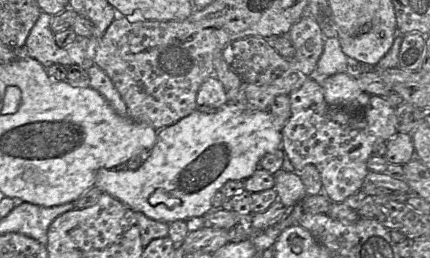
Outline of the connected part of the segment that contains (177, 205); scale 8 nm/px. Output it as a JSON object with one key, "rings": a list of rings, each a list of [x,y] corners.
{"rings":[[[225,104],[224,106],[214,110],[213,112],[201,112],[200,110],[195,110],[175,124],[164,127],[163,129],[160,129],[158,131],[155,145],[151,149],[149,156],[147,157],[145,162],[138,170],[130,171],[126,169],[122,171],[115,171],[101,168],[97,172],[95,186],[99,188],[104,194],[108,194],[121,201],[132,211],[141,212],[145,216],[153,220],[164,222],[167,224],[178,220],[188,221],[192,218],[204,217],[211,211],[213,196],[218,191],[220,191],[220,189],[226,182],[246,180],[247,178],[252,176],[254,172],[259,168],[259,162],[264,155],[276,152],[279,149],[282,149],[282,133],[275,127],[270,111],[266,112],[255,109],[239,109],[235,105],[229,104]]]}

